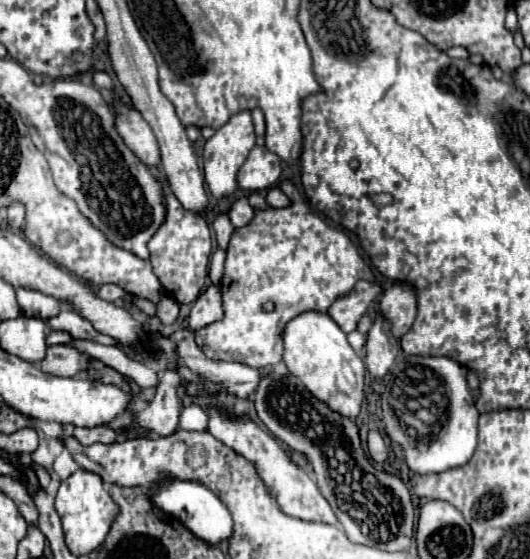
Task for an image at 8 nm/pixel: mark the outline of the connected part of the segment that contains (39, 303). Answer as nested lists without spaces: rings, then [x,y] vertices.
[[[17,289],[17,301],[23,315],[41,317],[43,321],[56,316],[61,310],[60,302],[55,297],[35,289]]]

